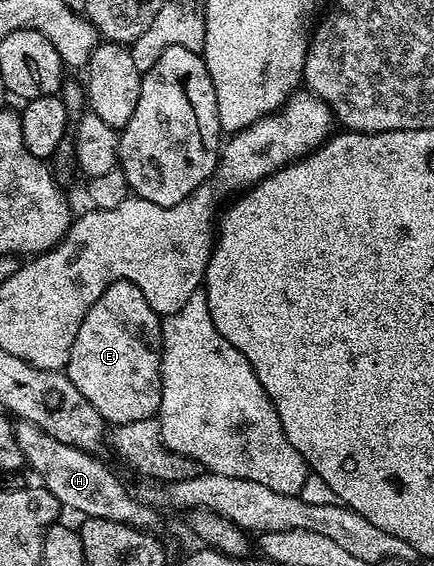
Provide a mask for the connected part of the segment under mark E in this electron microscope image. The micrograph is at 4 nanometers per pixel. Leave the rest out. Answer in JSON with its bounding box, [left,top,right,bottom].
[64,282,162,426]

